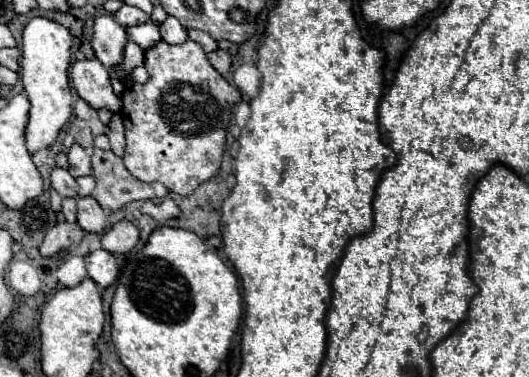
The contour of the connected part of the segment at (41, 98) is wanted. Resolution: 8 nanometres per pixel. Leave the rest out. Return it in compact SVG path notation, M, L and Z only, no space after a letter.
M36 16L24 28L20 78L24 84L26 98L30 100L30 114L26 124L26 148L30 154L48 148L72 116L72 92L68 84L70 46L72 46L70 32L52 20Z

